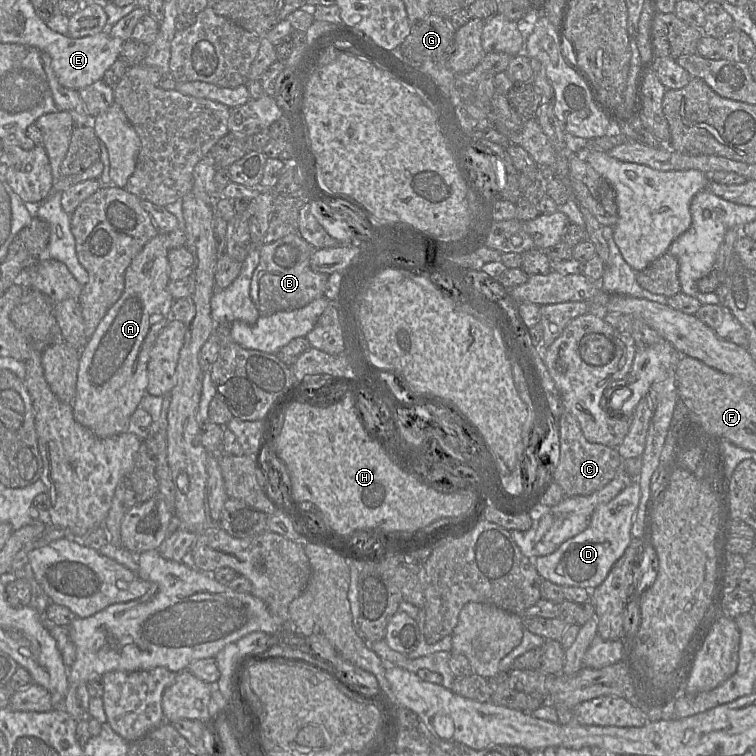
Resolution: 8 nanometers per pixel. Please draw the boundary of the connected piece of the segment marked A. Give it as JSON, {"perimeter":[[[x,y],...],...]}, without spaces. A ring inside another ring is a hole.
{"perimeter":[[[159,233],[133,258],[125,272],[121,297],[107,311],[80,351],[73,414],[79,424],[99,438],[128,431],[130,417],[147,393],[150,351],[160,332],[172,319],[174,299],[168,290],[166,235]]]}

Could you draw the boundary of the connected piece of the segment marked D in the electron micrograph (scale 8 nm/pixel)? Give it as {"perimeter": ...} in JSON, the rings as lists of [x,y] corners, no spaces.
{"perimeter":[[[634,479],[612,500],[595,509],[590,524],[583,532],[563,542],[553,553],[539,556],[534,560],[535,568],[542,579],[561,587],[582,587],[593,590],[599,586],[632,540],[633,517],[639,501],[640,484],[638,479]]]}

